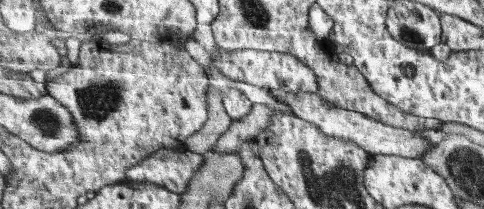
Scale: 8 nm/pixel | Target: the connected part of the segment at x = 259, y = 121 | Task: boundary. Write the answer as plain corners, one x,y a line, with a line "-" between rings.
253,104
253,111
244,116
243,119
234,121
229,130
220,137
217,145
219,153
238,154
240,146
246,140
255,141
260,130
270,126
270,118
278,111
273,111
264,104

